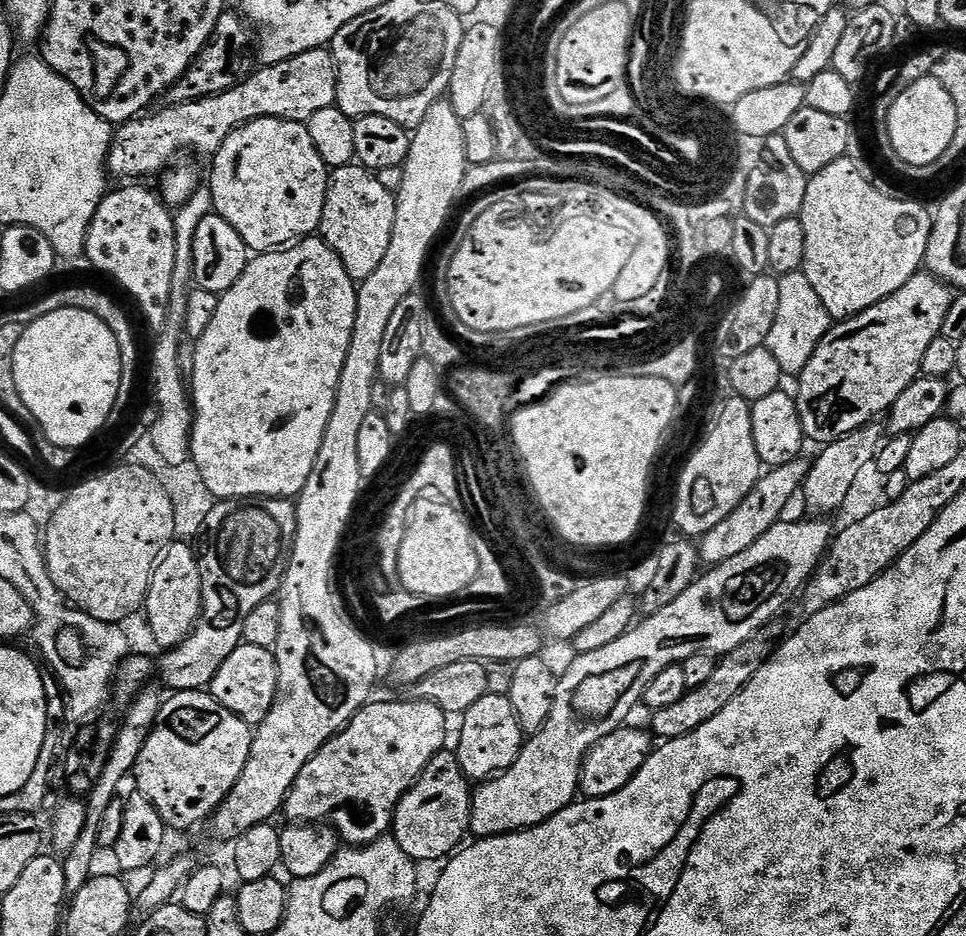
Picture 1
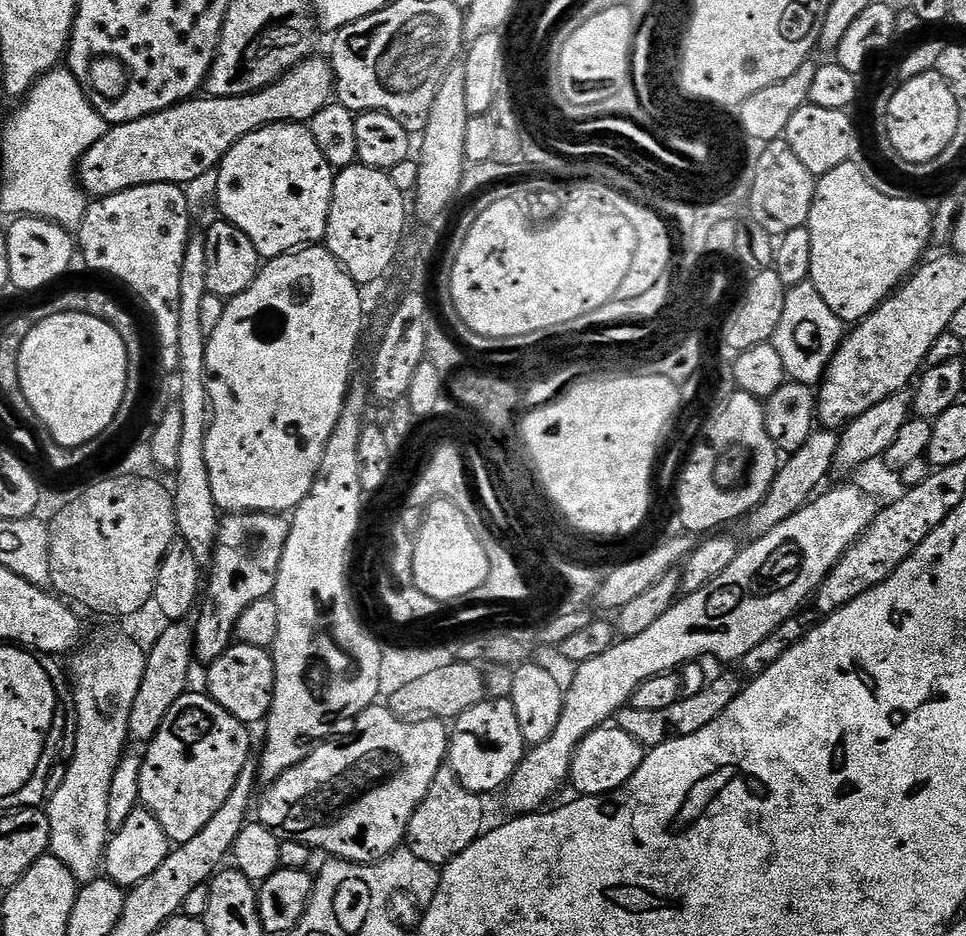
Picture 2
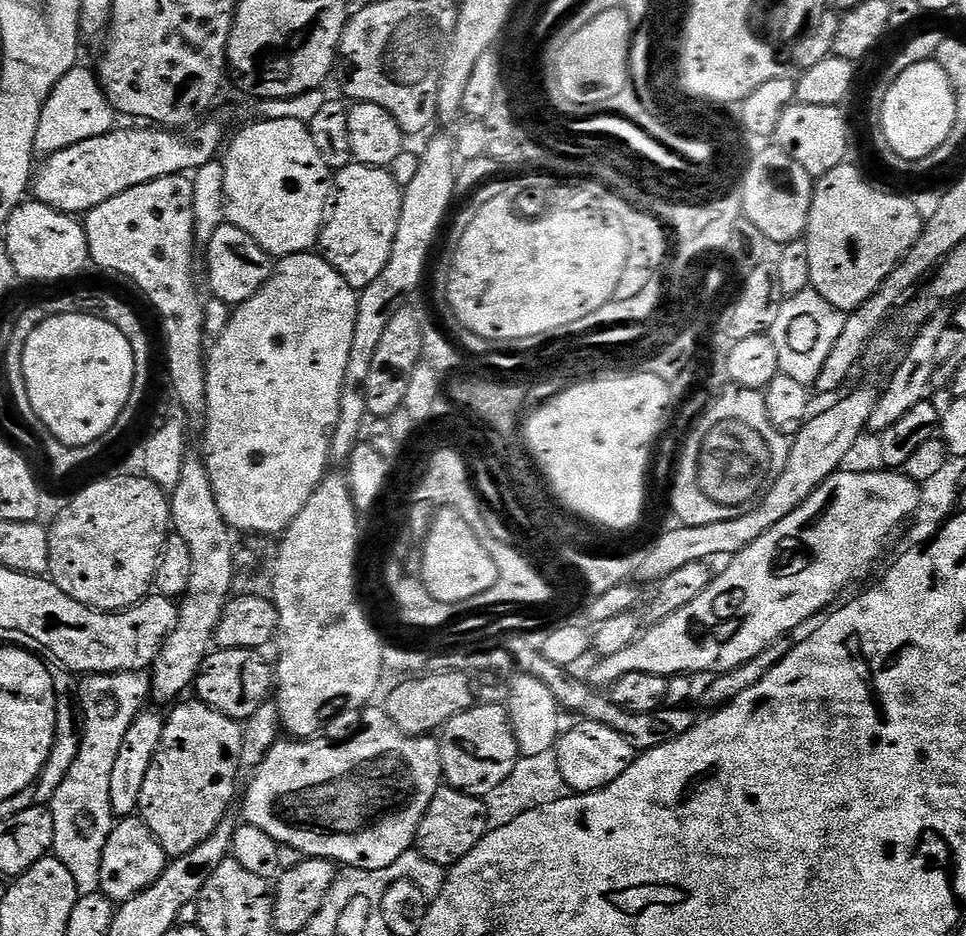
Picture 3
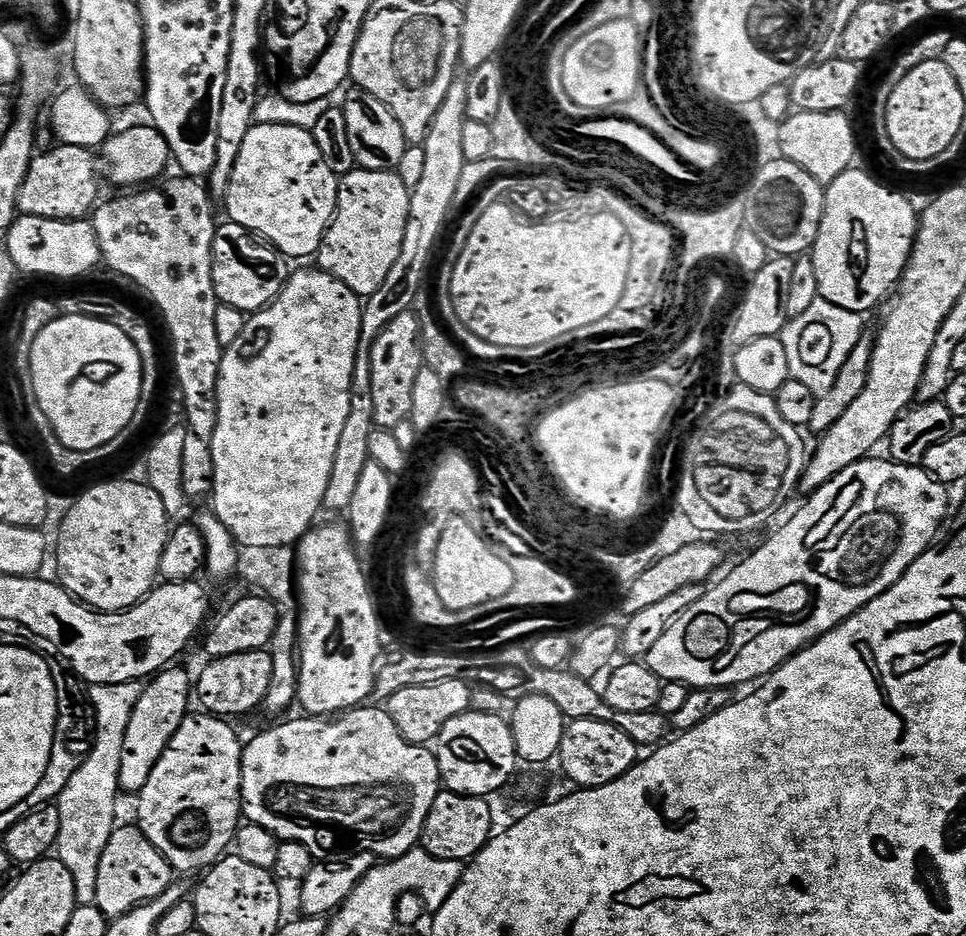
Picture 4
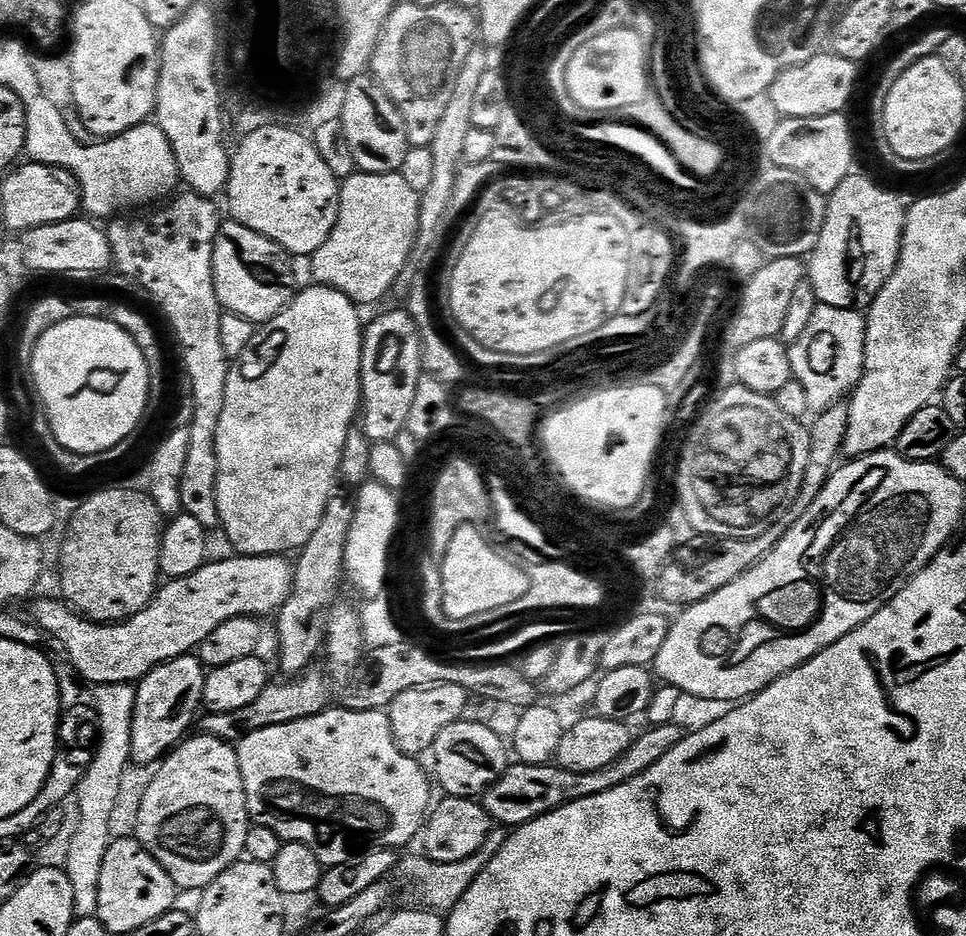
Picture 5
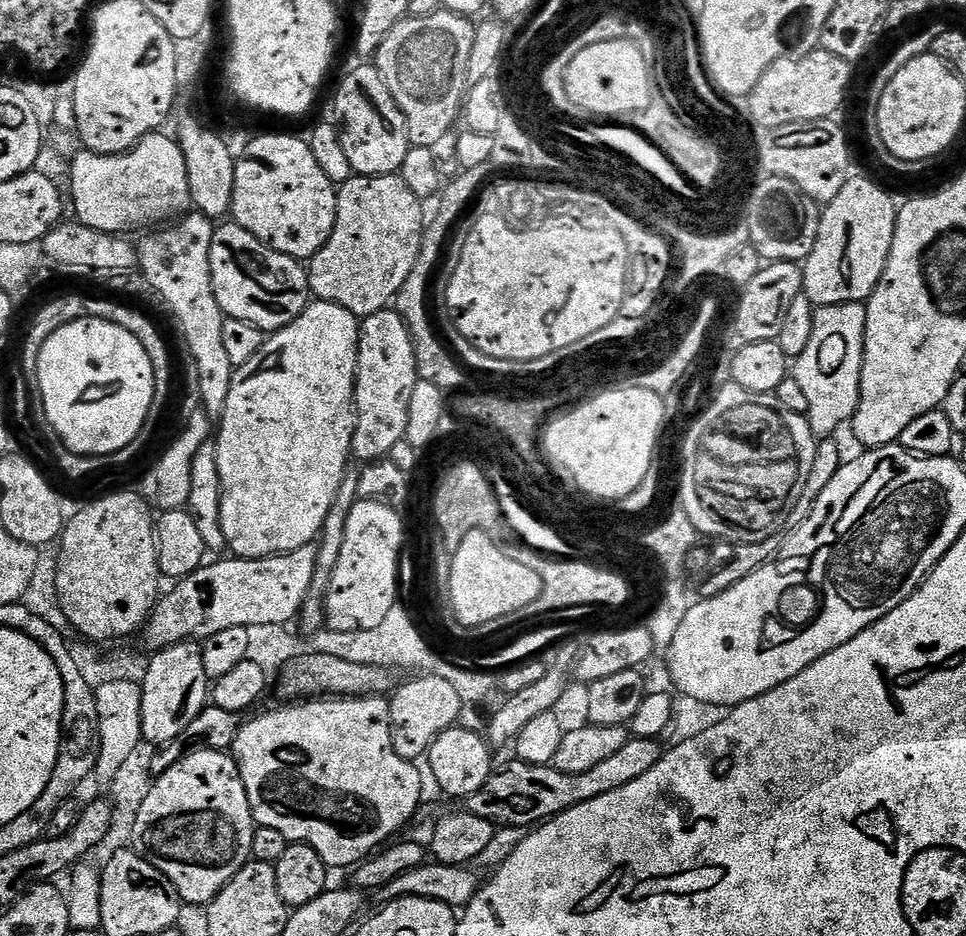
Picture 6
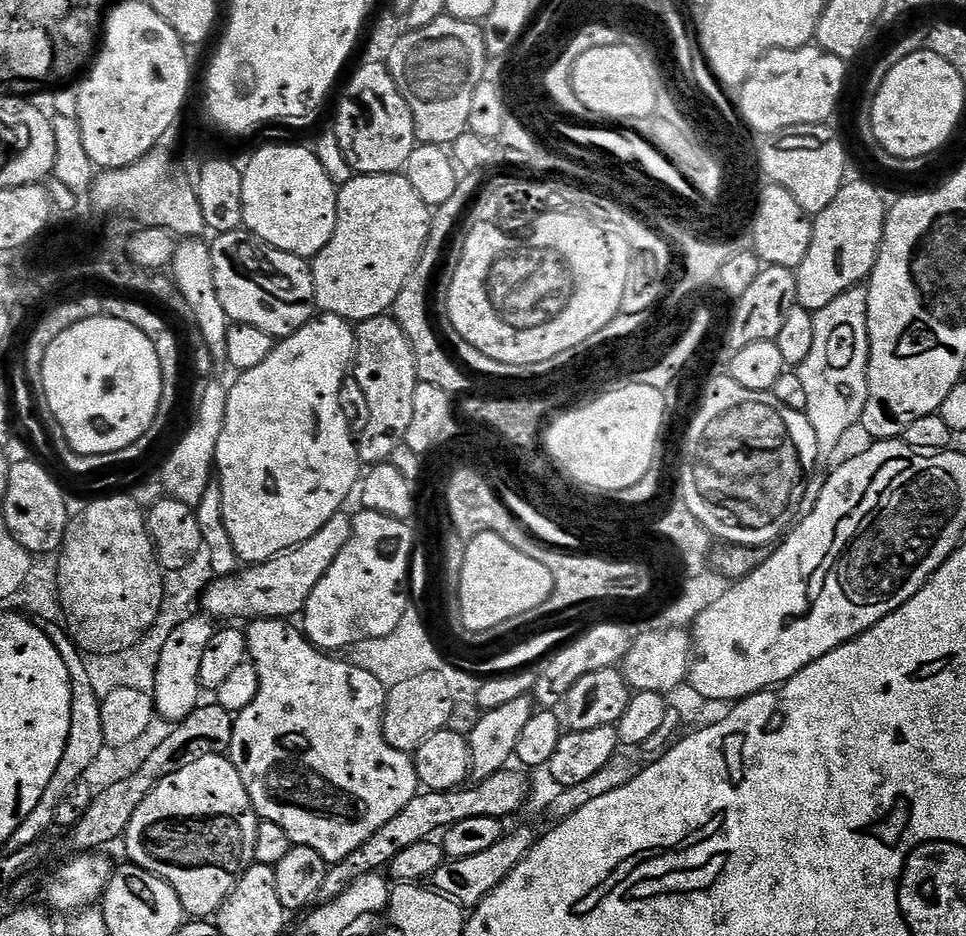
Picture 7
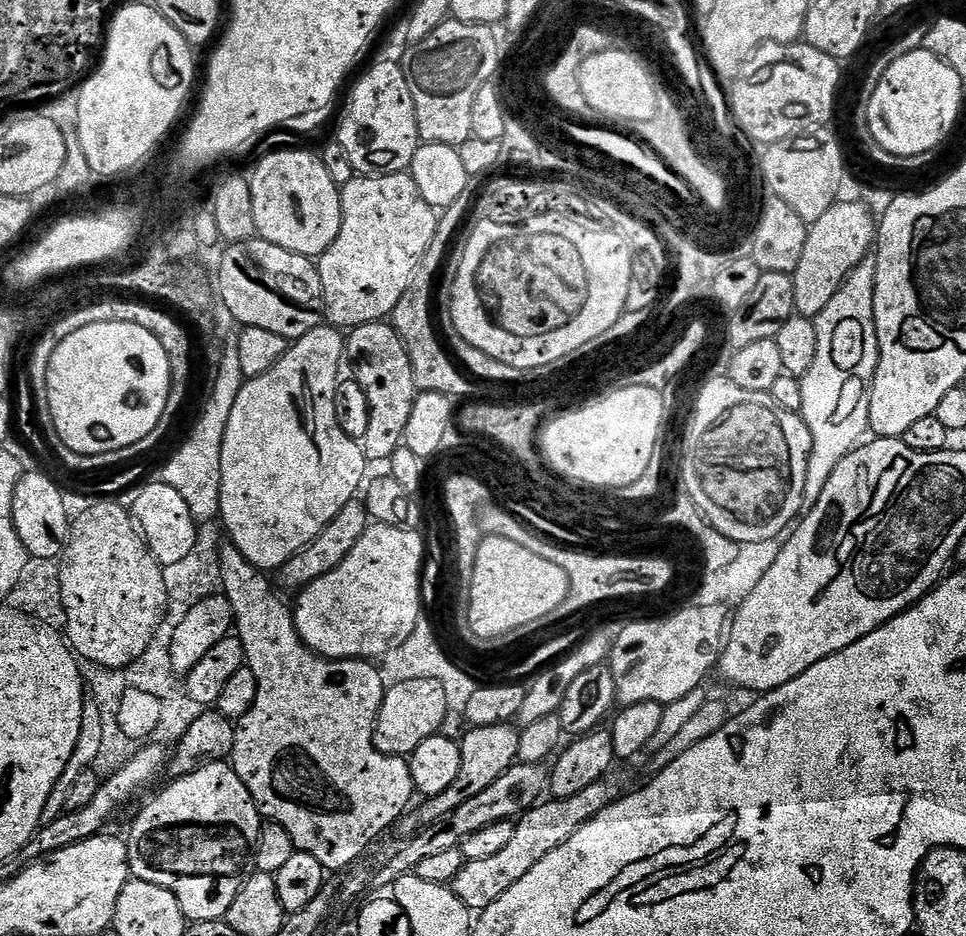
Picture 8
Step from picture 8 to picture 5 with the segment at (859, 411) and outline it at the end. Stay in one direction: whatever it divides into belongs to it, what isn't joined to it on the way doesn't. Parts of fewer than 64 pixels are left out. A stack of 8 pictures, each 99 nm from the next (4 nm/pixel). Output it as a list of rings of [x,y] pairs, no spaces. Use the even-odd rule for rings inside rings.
[[[820,304],[802,338],[789,347],[793,377],[806,390],[808,407],[813,413],[819,414],[832,404],[841,403],[859,384],[864,375],[865,331],[866,320],[859,311]]]

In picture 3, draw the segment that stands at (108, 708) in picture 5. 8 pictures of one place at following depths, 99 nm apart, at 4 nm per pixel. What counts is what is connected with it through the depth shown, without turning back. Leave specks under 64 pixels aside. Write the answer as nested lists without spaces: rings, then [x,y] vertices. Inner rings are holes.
[[[101,672],[88,674],[79,681],[80,711],[84,717],[84,737],[76,761],[59,777],[60,785],[52,796],[50,811],[54,818],[52,852],[70,870],[80,896],[100,891],[102,850],[110,838],[114,817],[110,806],[110,774],[122,738],[152,695],[152,678],[142,672]]]

